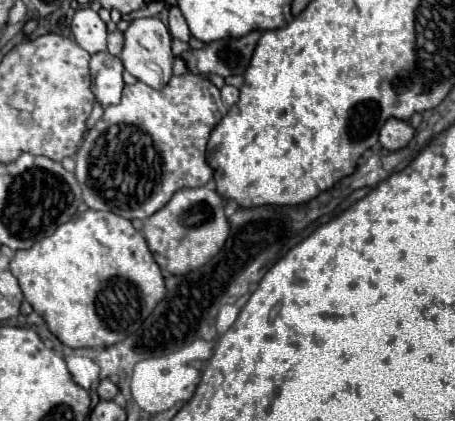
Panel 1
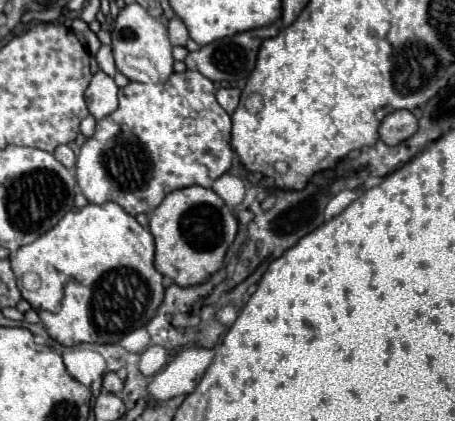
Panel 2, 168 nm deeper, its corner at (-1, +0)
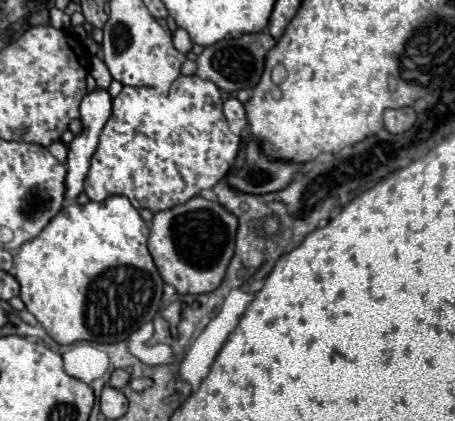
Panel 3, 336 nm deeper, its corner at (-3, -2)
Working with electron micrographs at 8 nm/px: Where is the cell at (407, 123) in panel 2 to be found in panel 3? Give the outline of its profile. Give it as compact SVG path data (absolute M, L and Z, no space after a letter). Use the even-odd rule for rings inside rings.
M400 108L400 110L386 110L384 112L384 126L392 134L404 134L416 122L414 108Z

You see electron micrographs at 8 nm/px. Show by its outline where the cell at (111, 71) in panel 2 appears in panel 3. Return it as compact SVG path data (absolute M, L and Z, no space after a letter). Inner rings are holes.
M96 54L96 56L92 56L92 66L90 66L90 74L94 76L94 80L96 80L96 84L98 84L98 88L102 88L102 90L106 90L108 86L110 86L110 82L112 82L112 76L110 76L110 72L108 72L108 68L106 68L106 64L104 64L104 60Z

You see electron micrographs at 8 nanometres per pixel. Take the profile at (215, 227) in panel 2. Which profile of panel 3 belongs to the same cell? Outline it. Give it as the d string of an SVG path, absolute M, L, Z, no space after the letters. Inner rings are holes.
M202 196L186 204L154 214L148 250L166 284L172 284L178 294L204 294L220 286L230 258L234 254L234 236L238 220L222 204Z

